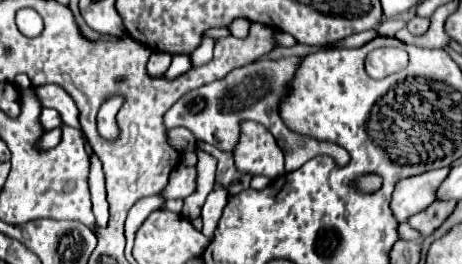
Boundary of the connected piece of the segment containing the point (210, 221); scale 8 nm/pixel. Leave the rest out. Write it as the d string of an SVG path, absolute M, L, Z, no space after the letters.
M218 187L214 189L207 197L203 206L203 234L211 240L213 238L213 232L223 216L223 208L225 208L228 202L228 190L225 187Z

